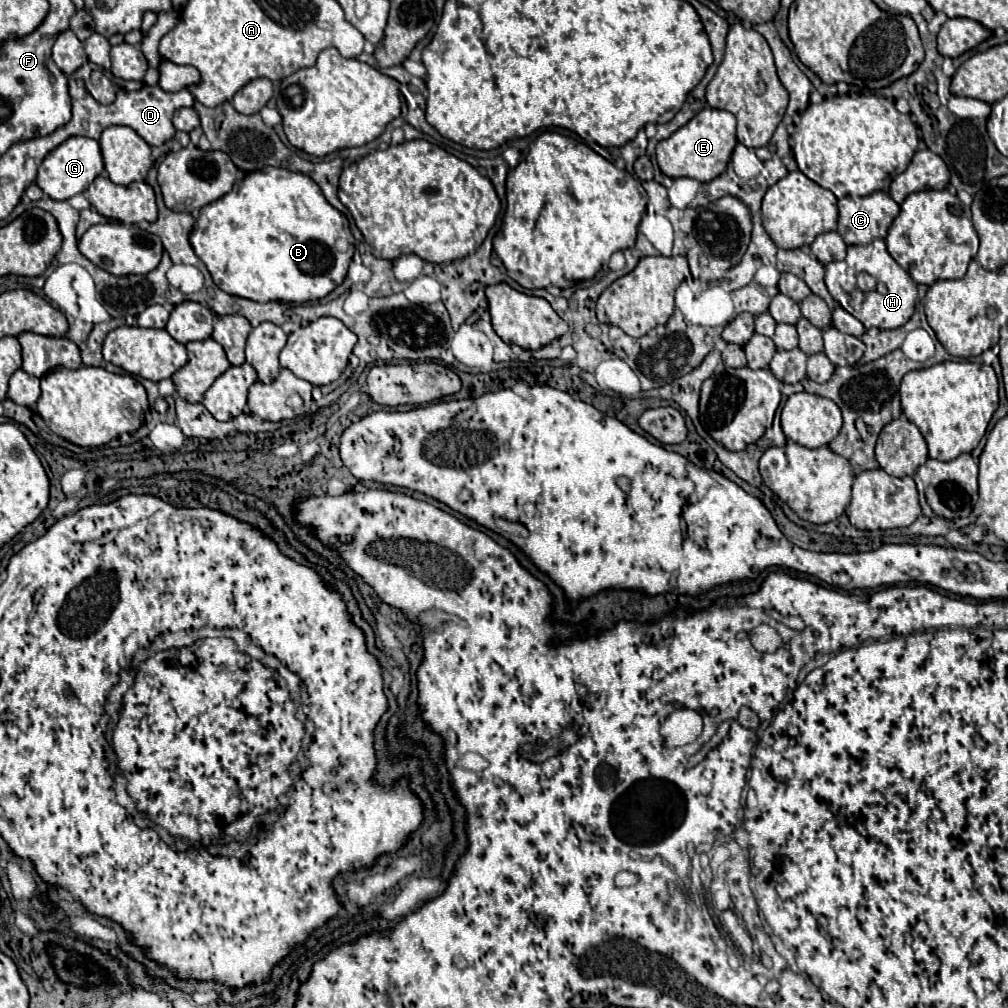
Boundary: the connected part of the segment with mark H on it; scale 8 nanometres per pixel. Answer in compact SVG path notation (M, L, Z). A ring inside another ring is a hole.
M874 239L868 245L850 245L842 261L826 265L826 287L830 295L850 313L856 315L866 329L896 329L902 327L916 307L916 285L910 275L892 259L884 239Z

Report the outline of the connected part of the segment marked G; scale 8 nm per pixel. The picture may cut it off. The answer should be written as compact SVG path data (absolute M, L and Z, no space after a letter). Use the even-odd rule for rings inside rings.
M70 137L46 155L46 159L42 161L42 165L38 169L36 183L52 199L64 201L64 199L70 199L74 195L82 193L102 173L104 173L104 163L102 163L98 141L94 141L90 137Z

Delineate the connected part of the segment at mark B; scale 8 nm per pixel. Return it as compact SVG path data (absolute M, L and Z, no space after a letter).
M268 167L266 173L246 173L242 181L234 183L228 195L200 209L200 217L190 233L192 249L212 273L214 283L230 295L252 299L258 303L304 303L322 299L332 293L346 279L348 265L354 255L352 245L348 247L348 251L340 253L336 249L338 239L348 239L350 243L354 241L348 219L338 209L334 209L324 199L324 195L320 195L320 187L316 187L316 183L308 179L308 175L276 167Z

